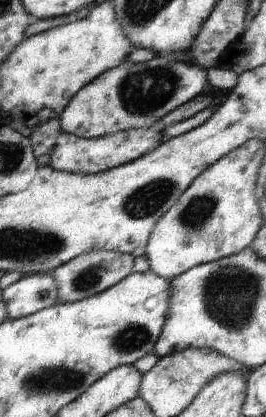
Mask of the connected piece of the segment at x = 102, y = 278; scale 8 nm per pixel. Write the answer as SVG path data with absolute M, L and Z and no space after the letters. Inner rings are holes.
M91 250L61 264L51 274L57 280L58 298L61 303L73 303L107 290L133 270L134 256L113 250Z

